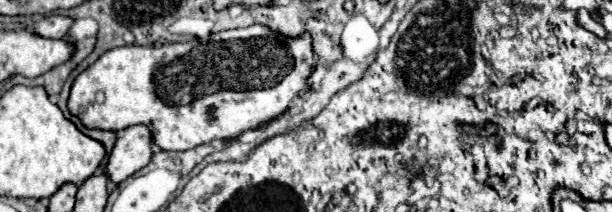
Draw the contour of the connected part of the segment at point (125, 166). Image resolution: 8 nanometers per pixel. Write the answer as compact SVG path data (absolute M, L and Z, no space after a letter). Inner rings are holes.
M126 127L116 133L114 149L106 163L106 175L112 183L122 183L152 159L152 135L148 127Z

